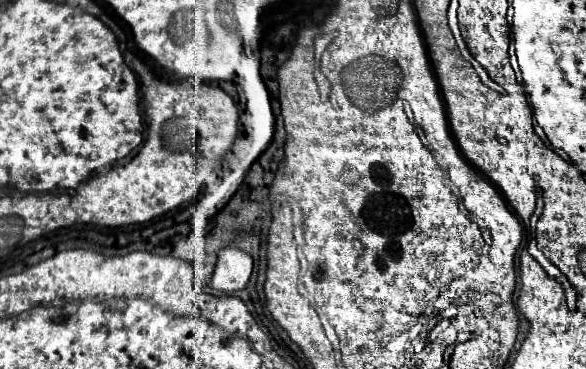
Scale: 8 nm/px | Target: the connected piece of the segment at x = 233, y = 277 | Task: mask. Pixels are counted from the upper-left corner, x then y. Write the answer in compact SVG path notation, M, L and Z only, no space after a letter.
M223 249L219 251L219 259L215 265L215 271L211 275L209 287L223 291L223 293L233 293L245 289L249 277L253 271L253 259L241 251L241 249Z

